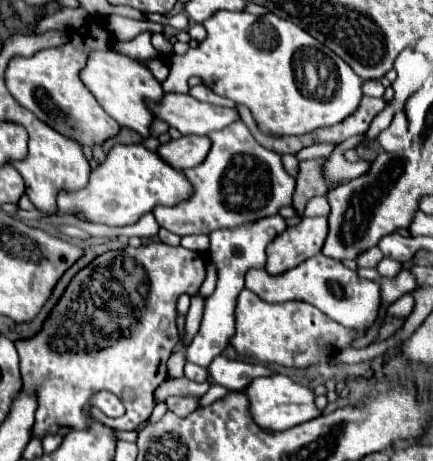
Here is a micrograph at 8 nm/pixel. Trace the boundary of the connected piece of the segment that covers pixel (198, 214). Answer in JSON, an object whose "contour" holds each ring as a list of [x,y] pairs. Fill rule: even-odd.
{"contour":[[[241,119],[221,131],[209,133],[209,139],[211,149],[207,159],[201,165],[183,171],[193,187],[191,197],[173,207],[153,209],[161,227],[181,237],[193,233],[209,235],[219,227],[237,227],[245,221],[275,215],[279,207],[291,203],[295,179],[285,173],[277,153],[269,153],[269,149],[261,149],[261,145],[253,141],[253,135]]]}

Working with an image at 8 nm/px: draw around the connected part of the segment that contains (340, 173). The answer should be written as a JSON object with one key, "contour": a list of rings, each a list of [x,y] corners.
{"contour":[[[333,149],[333,153],[329,155],[329,159],[323,163],[323,179],[327,183],[327,187],[337,185],[337,183],[345,183],[351,181],[359,175],[363,175],[369,169],[367,161],[359,161],[359,163],[349,163],[343,155],[341,149]]]}

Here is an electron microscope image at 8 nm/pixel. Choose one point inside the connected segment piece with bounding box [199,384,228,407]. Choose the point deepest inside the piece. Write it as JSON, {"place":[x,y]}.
{"place":[216,392]}

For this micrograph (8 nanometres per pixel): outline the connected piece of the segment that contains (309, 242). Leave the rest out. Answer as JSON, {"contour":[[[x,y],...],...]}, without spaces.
{"contour":[[[303,217],[301,223],[287,227],[277,235],[267,247],[267,265],[269,273],[283,273],[293,269],[301,261],[319,255],[329,233],[327,217]]]}

